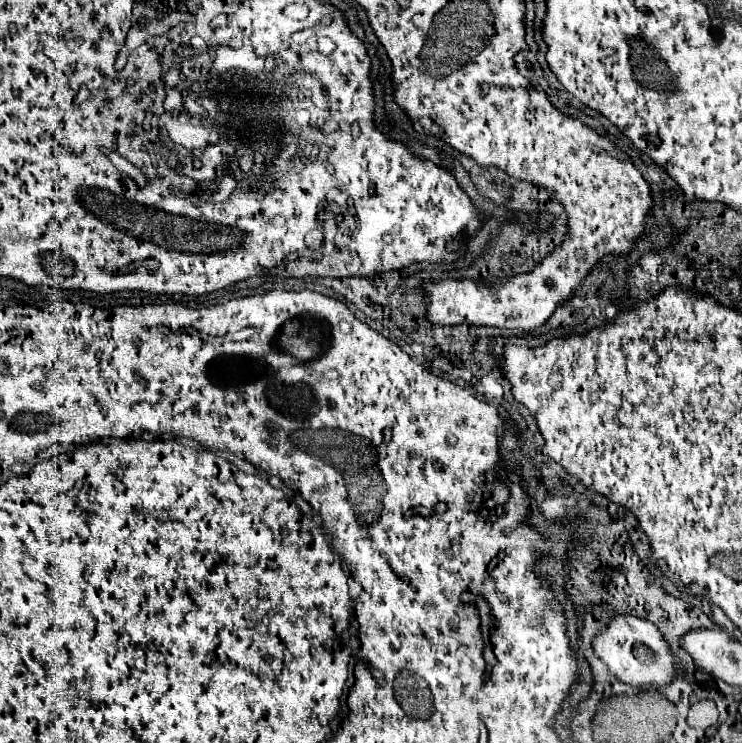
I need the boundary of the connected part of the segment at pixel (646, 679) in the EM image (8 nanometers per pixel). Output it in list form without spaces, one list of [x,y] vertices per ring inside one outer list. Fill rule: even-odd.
[[[616,615],[608,621],[604,631],[600,631],[592,639],[592,649],[596,657],[608,667],[608,671],[630,685],[644,685],[644,683],[670,683],[676,679],[678,667],[674,665],[674,659],[668,653],[664,635],[656,625],[650,621],[632,617],[632,615]]]

